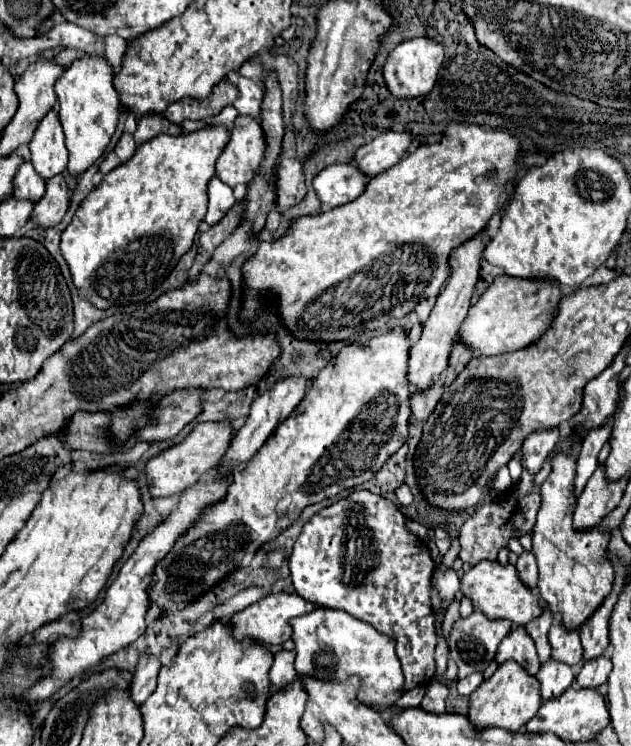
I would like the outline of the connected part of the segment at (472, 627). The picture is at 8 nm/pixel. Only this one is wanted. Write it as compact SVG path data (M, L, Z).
M475 610L467 618L457 618L457 622L453 624L453 628L449 632L449 650L451 650L453 662L459 668L459 678L465 678L465 676L473 674L475 670L483 672L489 666L489 662L493 660L499 642L507 636L509 630L511 630L511 622L491 620L481 610Z

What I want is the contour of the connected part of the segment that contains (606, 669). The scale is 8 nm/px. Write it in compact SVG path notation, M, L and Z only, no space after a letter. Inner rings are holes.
M597 656L593 660L583 662L575 682L581 688L597 688L597 686L607 682L609 672L611 672L611 660L605 656Z

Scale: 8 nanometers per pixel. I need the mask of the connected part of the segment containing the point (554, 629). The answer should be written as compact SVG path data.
M553 622L549 630L549 642L553 648L553 656L559 662L567 662L569 666L577 666L583 662L583 646L579 638L579 630L567 628L565 624Z

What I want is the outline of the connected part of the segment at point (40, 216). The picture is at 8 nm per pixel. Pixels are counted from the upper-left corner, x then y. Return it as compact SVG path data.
M57 174L55 178L47 180L47 192L39 202L35 202L31 218L39 226L55 226L55 222L63 220L67 206L69 206L69 188L65 176Z

